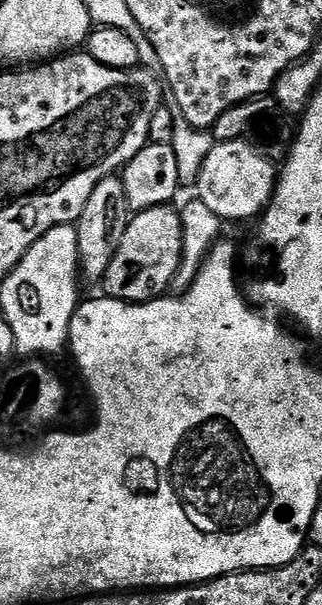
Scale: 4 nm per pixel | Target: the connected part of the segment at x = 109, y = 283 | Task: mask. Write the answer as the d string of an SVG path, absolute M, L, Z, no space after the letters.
M171 204L159 205L153 209L139 210L128 225L126 235L122 239L122 247L110 259L110 267L102 282L103 292L116 301L129 301L131 305L140 305L143 301L155 301L163 297L173 288L178 267L181 265L181 255L184 247L179 210Z

